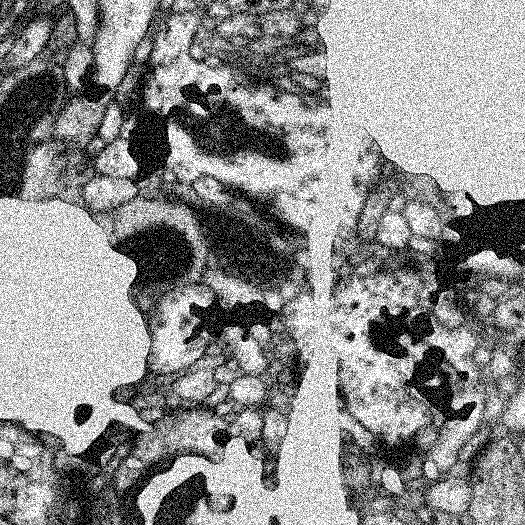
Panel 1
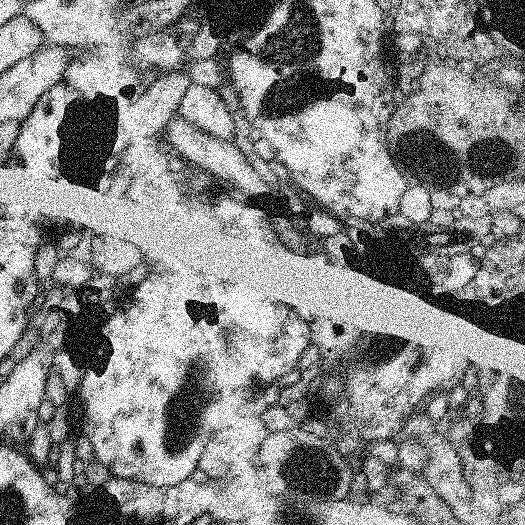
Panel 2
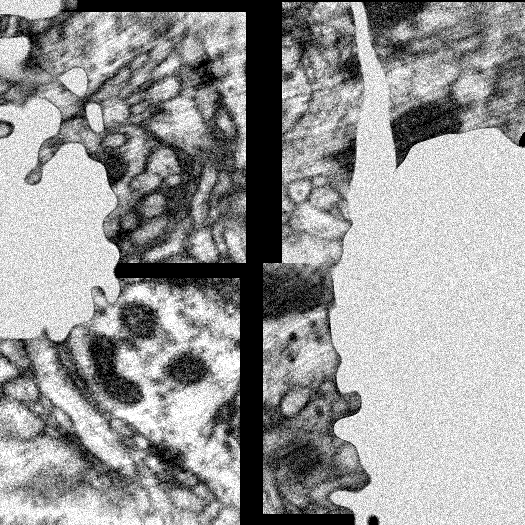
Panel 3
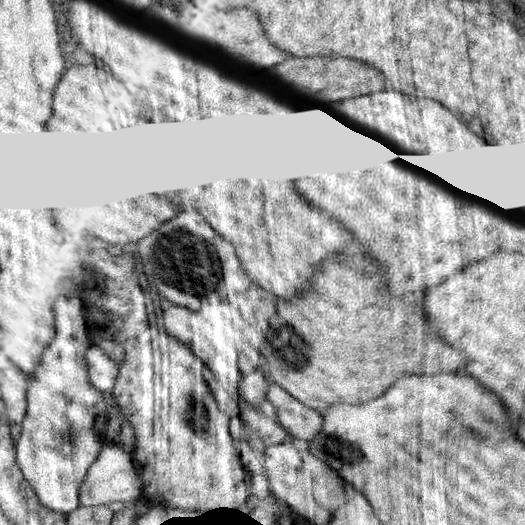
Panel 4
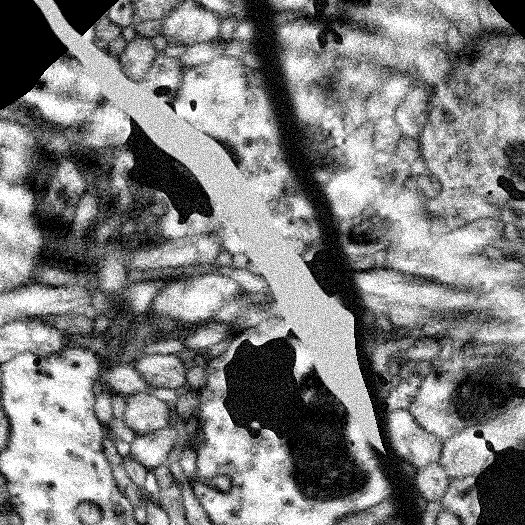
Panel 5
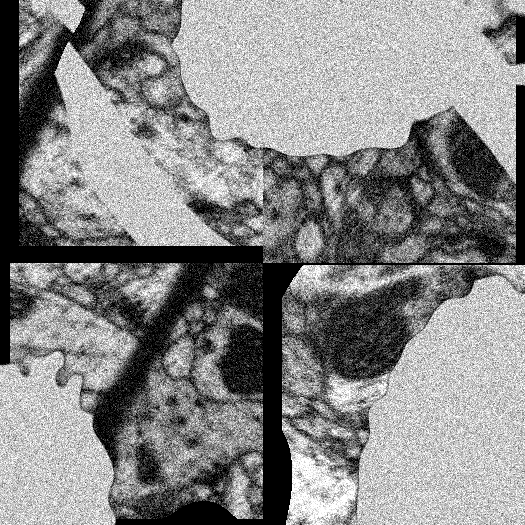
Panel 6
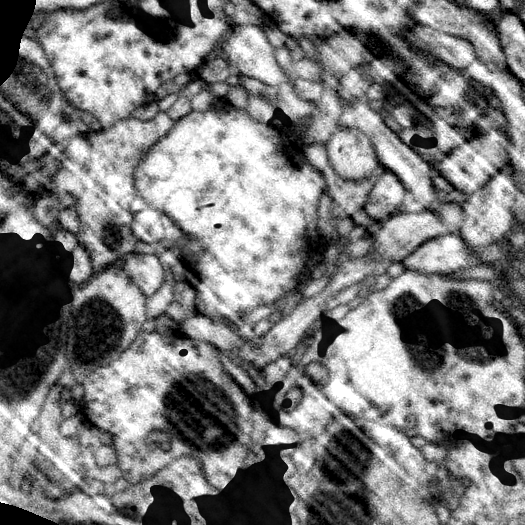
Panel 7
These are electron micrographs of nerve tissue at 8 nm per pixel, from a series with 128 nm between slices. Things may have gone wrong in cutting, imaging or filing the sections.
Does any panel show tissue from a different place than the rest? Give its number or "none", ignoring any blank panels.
4

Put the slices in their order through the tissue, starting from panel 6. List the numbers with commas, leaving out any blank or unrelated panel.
6, 1, 3, 7, 2, 5

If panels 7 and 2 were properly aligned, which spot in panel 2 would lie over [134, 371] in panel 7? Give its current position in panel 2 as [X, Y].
[339, 427]

